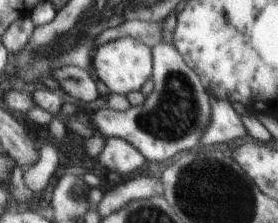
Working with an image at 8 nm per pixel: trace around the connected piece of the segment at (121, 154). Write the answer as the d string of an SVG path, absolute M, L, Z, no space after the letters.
M118 138L106 140L97 157L102 172L116 175L130 175L146 163L146 158L130 142Z

